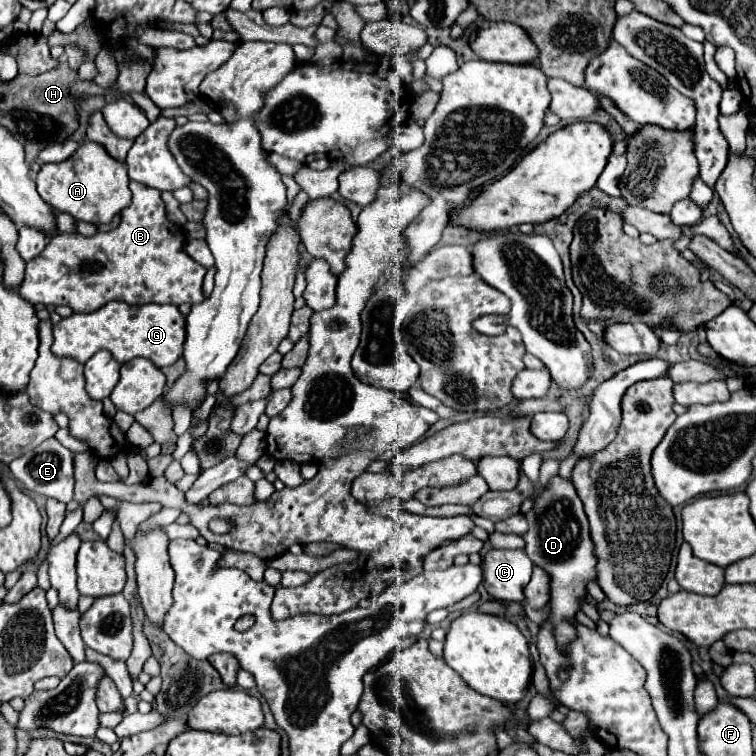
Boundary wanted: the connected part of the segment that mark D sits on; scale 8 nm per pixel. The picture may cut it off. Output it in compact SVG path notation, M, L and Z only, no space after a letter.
M558 475L544 491L538 493L532 511L526 515L530 525L528 535L524 535L526 553L534 565L544 567L544 571L548 571L548 575L552 577L552 599L548 619L552 619L556 641L566 643L574 635L572 619L576 611L580 611L580 597L586 595L586 583L590 579L596 579L596 555L594 543L588 535L588 519L572 483L564 481Z

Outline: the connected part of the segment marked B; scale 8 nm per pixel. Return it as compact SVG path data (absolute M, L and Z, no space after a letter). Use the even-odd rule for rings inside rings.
M130 181L132 203L120 215L120 225L106 233L96 233L92 237L84 237L80 233L58 233L50 239L44 251L32 259L26 267L26 279L22 283L20 295L28 303L44 303L44 305L68 305L74 313L90 313L108 301L124 301L128 305L144 305L144 303L190 303L196 305L204 301L202 281L206 269L198 265L186 253L186 233L184 227L174 225L166 217L166 207L160 197L160 191L152 187L144 187L136 181Z

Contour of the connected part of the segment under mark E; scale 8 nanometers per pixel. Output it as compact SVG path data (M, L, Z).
M54 437L40 443L36 449L26 451L24 455L16 457L10 465L12 475L30 491L40 493L44 497L52 497L56 501L72 501L74 495L74 463L72 463L72 451L60 445Z

